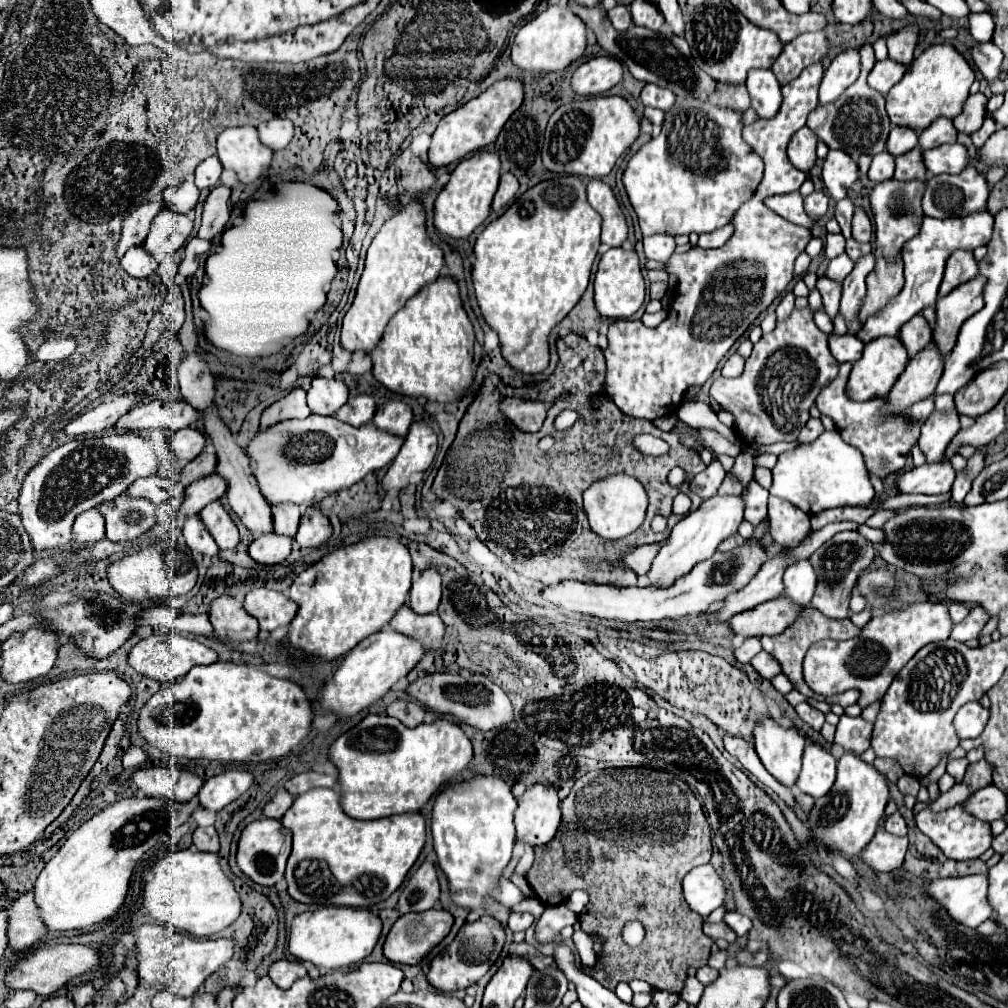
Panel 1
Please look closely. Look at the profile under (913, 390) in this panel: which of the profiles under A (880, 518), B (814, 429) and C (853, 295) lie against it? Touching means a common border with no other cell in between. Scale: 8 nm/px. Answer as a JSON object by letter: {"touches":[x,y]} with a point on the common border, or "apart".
{"A":"apart","B":"apart","C":"apart"}

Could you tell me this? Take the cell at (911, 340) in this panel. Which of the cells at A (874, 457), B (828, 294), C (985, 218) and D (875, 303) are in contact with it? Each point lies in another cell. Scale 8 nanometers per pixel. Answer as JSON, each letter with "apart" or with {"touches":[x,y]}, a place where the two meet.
{"A":"apart","B":"apart","C":{"touches":[906,322]},"D":"apart"}

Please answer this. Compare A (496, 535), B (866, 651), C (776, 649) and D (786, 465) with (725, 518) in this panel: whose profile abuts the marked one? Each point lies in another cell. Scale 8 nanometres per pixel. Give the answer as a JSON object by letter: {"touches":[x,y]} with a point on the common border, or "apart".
{"A":{"touches":[672,528]},"B":"apart","C":"apart","D":"apart"}

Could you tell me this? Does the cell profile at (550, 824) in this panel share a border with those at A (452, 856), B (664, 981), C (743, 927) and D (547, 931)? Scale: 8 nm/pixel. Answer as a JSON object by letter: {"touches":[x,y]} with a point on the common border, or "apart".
{"A":{"touches":[513,820]},"B":{"touches":[557,831]},"C":"apart","D":"apart"}

